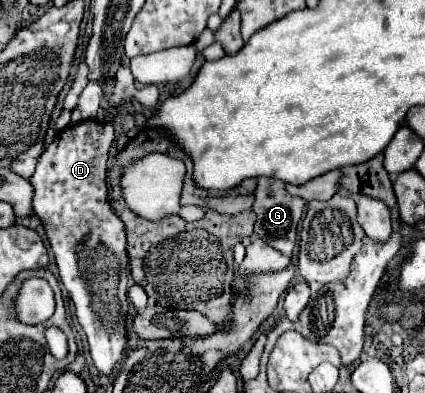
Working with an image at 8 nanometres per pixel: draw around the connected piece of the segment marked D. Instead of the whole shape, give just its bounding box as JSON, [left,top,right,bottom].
[29,120,129,376]

